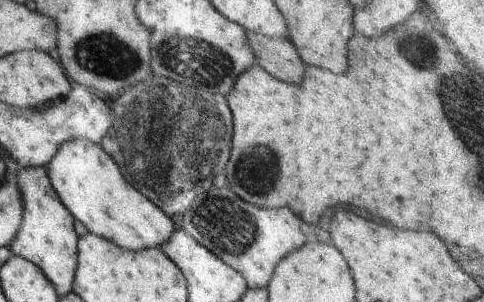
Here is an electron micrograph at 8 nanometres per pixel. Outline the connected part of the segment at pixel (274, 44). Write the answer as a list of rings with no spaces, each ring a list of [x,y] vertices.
[[[246,32],[248,44],[259,63],[267,73],[285,81],[285,83],[301,83],[305,75],[305,65],[299,59],[295,47],[289,37],[272,38]]]

